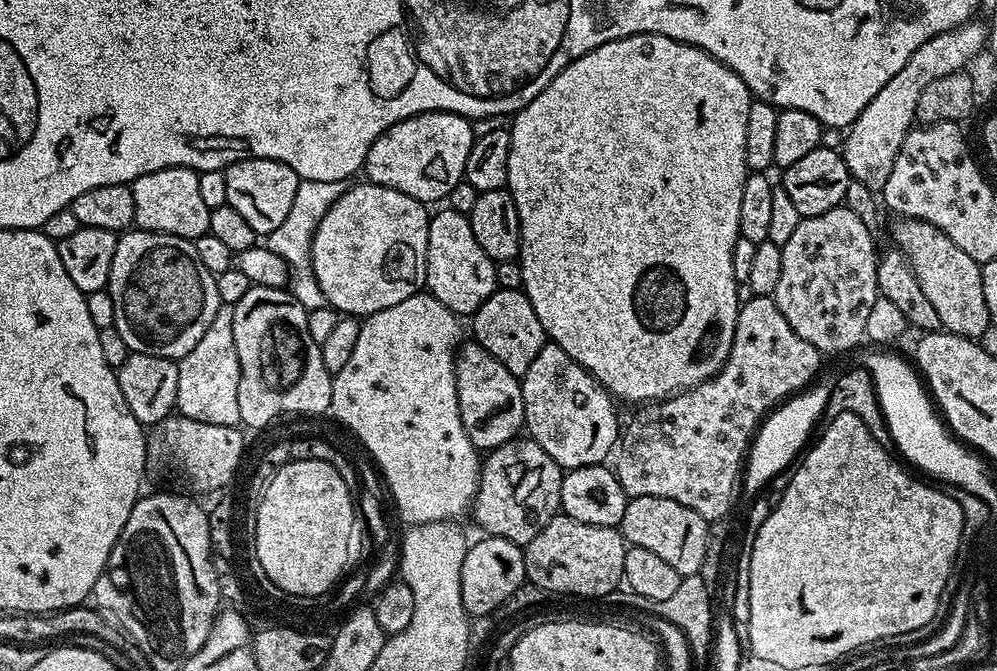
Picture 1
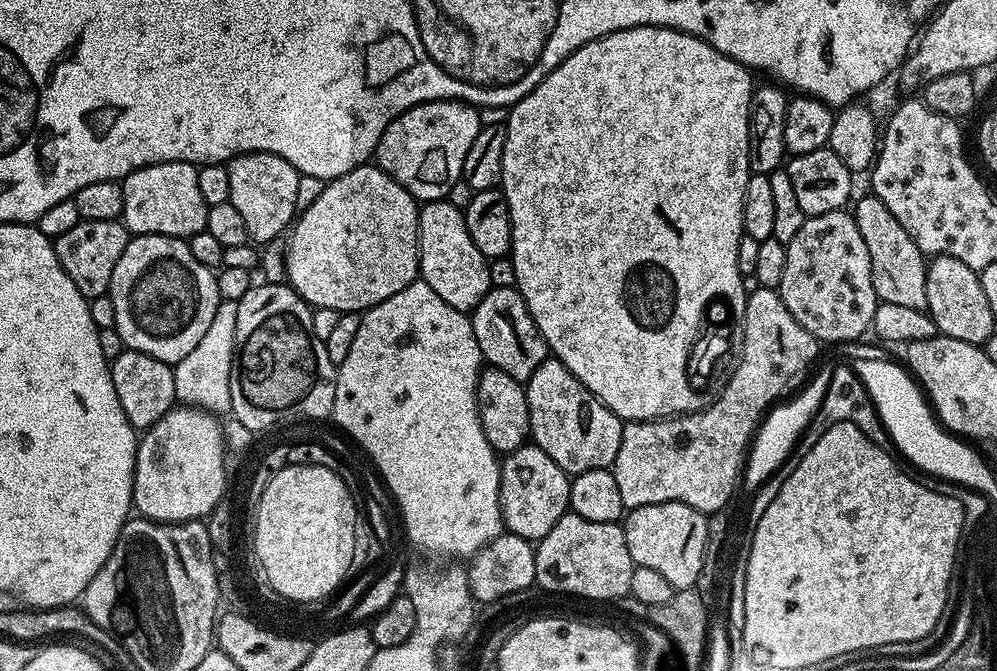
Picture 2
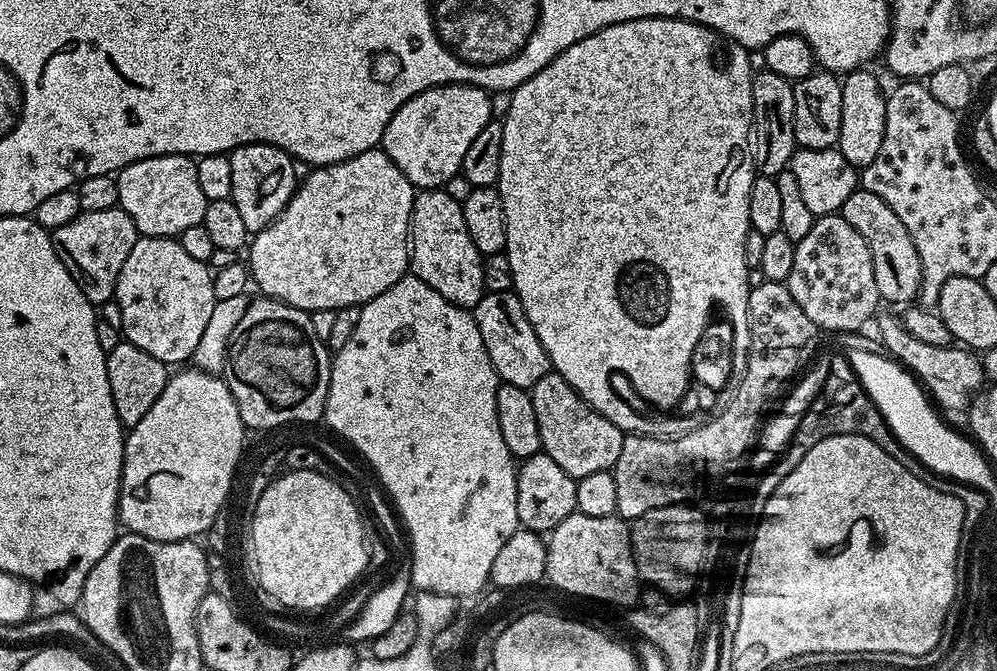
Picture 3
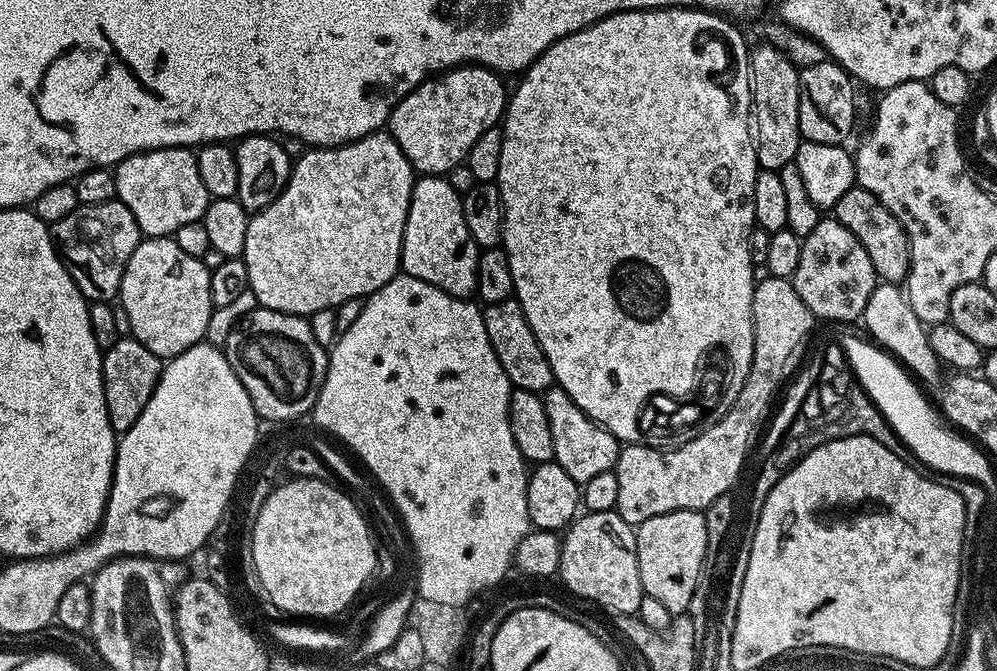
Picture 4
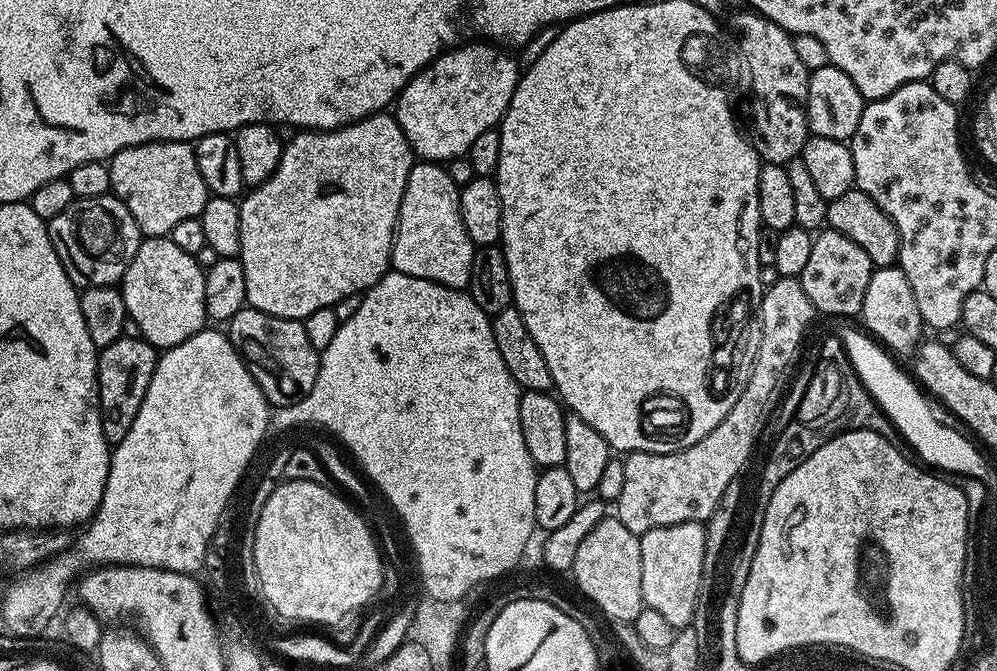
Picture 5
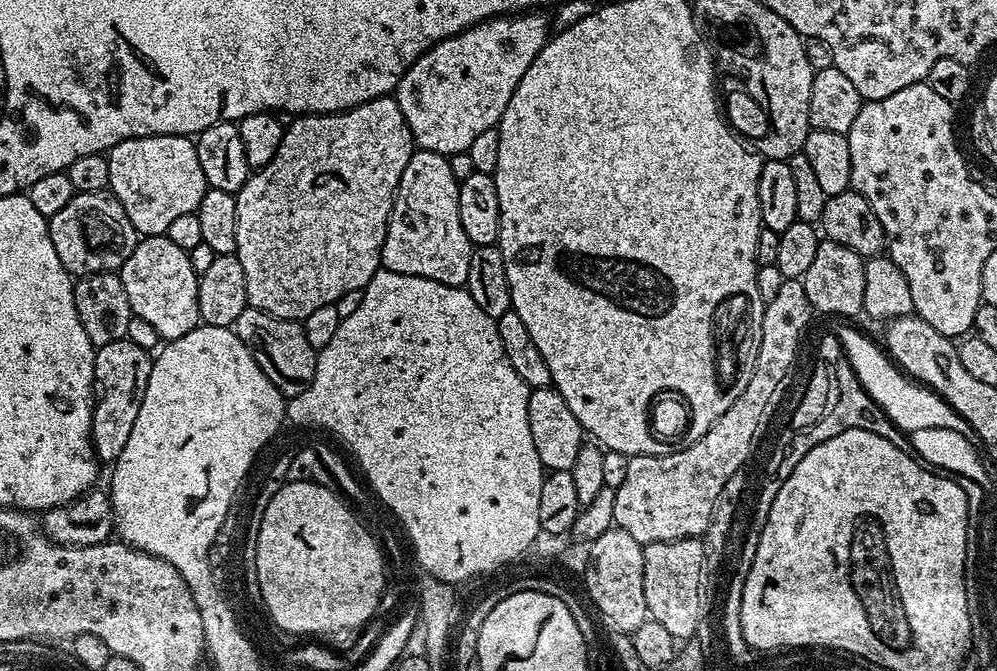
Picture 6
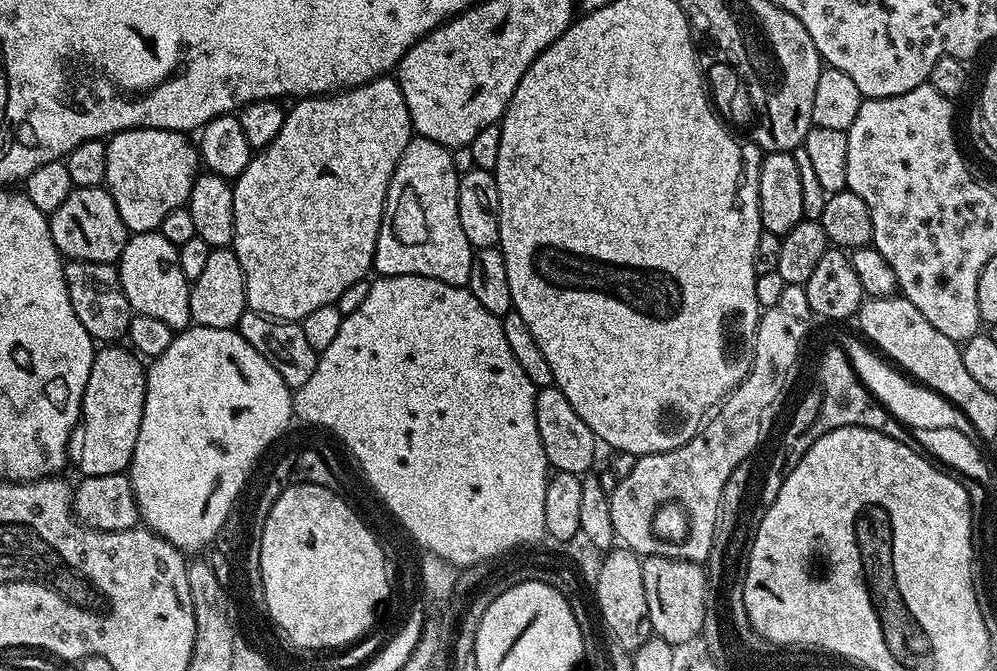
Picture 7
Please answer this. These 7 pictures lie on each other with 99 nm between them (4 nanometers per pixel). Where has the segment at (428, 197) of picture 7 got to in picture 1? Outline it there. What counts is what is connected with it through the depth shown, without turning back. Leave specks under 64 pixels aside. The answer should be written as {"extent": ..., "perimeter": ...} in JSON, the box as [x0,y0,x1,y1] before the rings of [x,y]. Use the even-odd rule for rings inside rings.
{"extent":[426,206,497,318],"perimeter":[[[447,206],[441,208],[441,212],[433,211],[428,221],[426,288],[457,317],[468,318],[482,306],[482,302],[486,302],[486,298],[490,298],[490,294],[496,292],[497,261],[491,260],[486,250],[478,246],[478,238],[474,238],[467,215]]]}

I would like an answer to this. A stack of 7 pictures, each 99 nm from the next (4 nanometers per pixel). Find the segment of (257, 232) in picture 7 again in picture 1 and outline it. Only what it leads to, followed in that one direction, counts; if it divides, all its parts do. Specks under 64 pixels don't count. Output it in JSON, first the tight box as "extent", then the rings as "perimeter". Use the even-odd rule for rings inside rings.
{"extent":[312,182,430,318],"perimeter":[[[361,182],[346,188],[326,210],[312,242],[314,277],[331,307],[345,316],[363,318],[378,310],[398,306],[398,302],[406,302],[406,298],[425,287],[430,212],[424,208],[427,208],[425,201],[410,198],[410,194],[402,194],[390,186]]]}

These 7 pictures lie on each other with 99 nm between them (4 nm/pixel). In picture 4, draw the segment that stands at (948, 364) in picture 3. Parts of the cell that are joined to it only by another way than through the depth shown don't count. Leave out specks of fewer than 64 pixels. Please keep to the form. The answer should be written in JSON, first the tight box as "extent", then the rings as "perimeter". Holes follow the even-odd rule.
{"extent":[862,283,941,381],"perimeter":[[[877,283],[874,294],[870,294],[870,302],[866,302],[862,324],[868,327],[867,335],[879,347],[894,356],[917,381],[941,379],[940,360],[934,354],[934,350],[930,350],[925,325],[920,323],[914,310],[910,310],[906,303],[905,289],[901,285]]]}

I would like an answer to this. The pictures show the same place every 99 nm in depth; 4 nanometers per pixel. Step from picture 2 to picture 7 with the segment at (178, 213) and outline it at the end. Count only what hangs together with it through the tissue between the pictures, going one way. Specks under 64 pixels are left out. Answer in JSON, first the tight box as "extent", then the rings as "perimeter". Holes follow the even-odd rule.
{"extent":[104,128,202,233],"perimeter":[[[131,128],[107,141],[104,184],[122,214],[129,233],[154,232],[170,210],[187,205],[190,190],[202,168],[195,143],[183,132],[161,128]]]}

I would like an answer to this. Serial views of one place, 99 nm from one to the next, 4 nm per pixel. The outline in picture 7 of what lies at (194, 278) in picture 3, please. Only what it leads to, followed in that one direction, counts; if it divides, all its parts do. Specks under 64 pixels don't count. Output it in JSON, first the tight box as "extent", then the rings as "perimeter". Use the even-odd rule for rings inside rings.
{"extent":[118,231,192,330],"perimeter":[[[160,231],[129,235],[118,261],[122,290],[135,315],[150,315],[166,322],[173,330],[183,330],[192,324],[190,314],[190,282],[182,272],[179,247],[166,242]]]}

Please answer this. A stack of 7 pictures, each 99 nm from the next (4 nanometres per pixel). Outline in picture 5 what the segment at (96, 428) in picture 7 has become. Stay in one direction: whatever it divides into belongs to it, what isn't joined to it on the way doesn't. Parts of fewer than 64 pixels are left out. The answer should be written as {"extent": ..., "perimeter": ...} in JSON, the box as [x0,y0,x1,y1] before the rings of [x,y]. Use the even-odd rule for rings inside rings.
{"extent":[96,336,157,445],"perimeter":[[[119,336],[110,342],[110,346],[99,349],[96,358],[96,390],[100,394],[102,434],[108,439],[109,445],[120,444],[122,438],[130,434],[134,418],[138,418],[138,410],[146,398],[150,378],[154,378],[157,359],[157,349],[141,337]]]}

